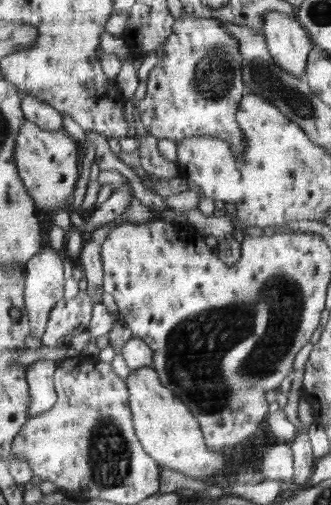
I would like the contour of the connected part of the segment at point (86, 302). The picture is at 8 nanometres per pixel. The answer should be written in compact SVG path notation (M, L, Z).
M85 275L79 280L79 295L71 300L61 299L51 311L45 334L41 338L43 345L63 348L68 346L73 336L79 336L87 330L95 302L86 290Z

